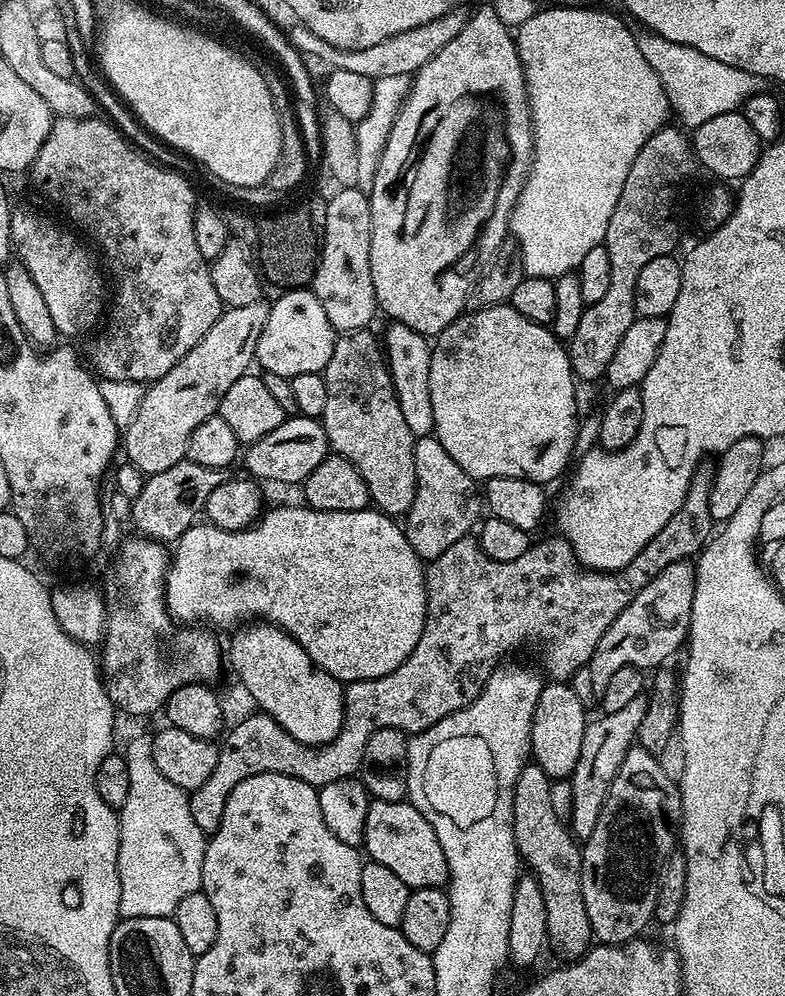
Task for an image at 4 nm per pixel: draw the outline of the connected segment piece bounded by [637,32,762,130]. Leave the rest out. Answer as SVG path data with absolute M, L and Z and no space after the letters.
M649 32L641 33L637 40L639 50L650 68L658 74L666 92L669 111L681 121L685 129L695 130L710 118L737 111L762 86L761 77L748 71L738 70L724 62L715 61L693 47L682 46L681 43L670 42L660 35Z

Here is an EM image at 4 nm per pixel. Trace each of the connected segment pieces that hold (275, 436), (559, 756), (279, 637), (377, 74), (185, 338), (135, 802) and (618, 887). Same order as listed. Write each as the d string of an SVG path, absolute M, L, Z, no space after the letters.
M292 414L285 418L278 430L270 430L266 438L258 438L258 442L247 445L242 452L242 464L244 460L245 466L248 467L247 475L257 481L269 480L272 484L300 486L329 455L330 449L323 423L310 416Z
M568 682L545 683L542 694L538 698L538 706L534 710L532 719L530 756L535 764L550 777L571 777L574 766L582 754L582 738L586 723L584 703L585 701Z
M252 622L237 627L231 636L232 645L226 648L227 663L228 660L232 663L241 686L256 703L255 707L274 718L274 722L278 722L286 734L298 738L298 742L310 746L330 743L342 730L344 721L341 681L319 668L304 647L275 624Z
M460 10L447 12L442 14L442 18L434 18L434 22L414 26L402 34L394 34L394 38L386 38L382 42L374 42L374 46L366 46L358 50L330 46L330 42L318 38L314 30L310 30L305 24L299 22L292 22L292 25L287 26L286 33L293 46L304 58L313 56L314 59L328 64L329 69L351 70L375 82L378 78L391 78L394 74L411 77L419 68L426 66L426 62L430 62L430 58L434 58L434 54L438 54L438 50L442 50L446 42L458 38L458 30L462 30L466 19L465 13L462 13L463 11Z
M65 116L59 117L53 123L46 142L42 142L42 150L38 150L38 154L34 158L30 175L32 175L33 182L36 183L37 190L46 199L53 200L62 211L68 212L69 218L77 224L77 226L75 225L77 229L92 228L88 232L89 237L87 236L87 239L93 245L96 243L104 251L105 258L116 267L116 317L108 325L106 325L107 323L103 325L103 328L105 327L104 332L97 331L95 333L97 336L96 341L92 344L93 365L91 364L91 367L104 380L125 380L128 383L147 386L158 378L162 378L200 341L202 334L206 334L206 330L210 330L210 326L214 326L214 322L218 322L222 311L218 290L214 290L214 282L210 282L209 261L202 258L202 253L199 252L197 244L194 243L194 218L196 217L198 201L196 201L195 190L188 185L188 176L173 170L171 167L161 166L159 163L153 162L144 152L133 147L107 119L89 118L83 120L82 118L66 118Z
M136 736L128 744L128 749L123 749L122 755L126 758L126 767L130 769L130 795L126 798L126 806L118 809L120 817L120 845L118 846L118 882L120 883L120 915L123 918L162 918L171 917L172 912L186 898L186 894L194 894L201 891L202 882L202 858L204 857L204 846L206 843L206 833L198 830L194 823L194 818L190 815L189 793L182 791L174 782L169 782L163 774L158 771L158 766L154 766L154 746L152 736Z
M633 746L622 758L622 766L618 766L618 774L614 774L614 782L610 782L610 790L606 794L606 802L602 802L602 814L598 814L598 823L594 825L594 834L583 841L580 853L580 873L582 874L582 902L586 902L586 918L590 918L593 937L601 944L625 944L637 939L640 932L649 923L653 923L654 898L658 898L658 878L662 874L662 866L668 860L669 854L678 844L678 825L682 820L680 811L680 790L675 779L668 777L668 772L659 764L653 753L647 752L645 748Z

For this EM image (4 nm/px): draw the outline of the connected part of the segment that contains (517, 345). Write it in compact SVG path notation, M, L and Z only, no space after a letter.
M511 303L490 305L488 308L476 311L465 311L446 330L442 330L435 337L431 345L432 357L430 358L430 406L434 406L434 435L436 439L446 446L446 454L466 470L466 474L477 482L487 482L495 476L506 478L522 478L532 480L536 484L551 485L551 480L556 480L560 475L569 471L576 451L576 430L578 415L576 416L576 387L578 381L572 375L572 363L568 357L568 349L552 333L547 324L530 322L530 318L522 318L518 310L512 308Z

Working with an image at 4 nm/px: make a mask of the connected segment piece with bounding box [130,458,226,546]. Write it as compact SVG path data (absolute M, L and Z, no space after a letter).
M187 458L170 466L170 470L162 470L162 474L147 477L140 493L132 496L131 527L136 527L135 531L149 540L158 540L165 546L171 545L180 539L185 530L192 527L192 515L195 512L203 513L206 498L210 498L214 486L225 479L225 469L198 466L198 462Z

